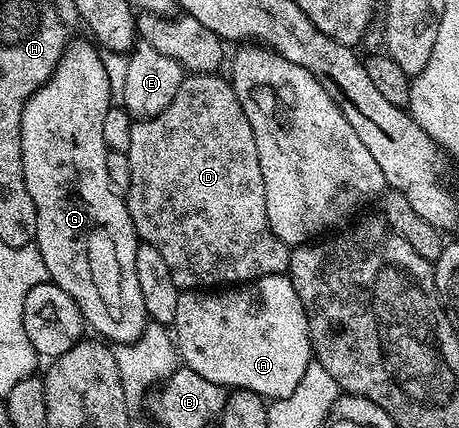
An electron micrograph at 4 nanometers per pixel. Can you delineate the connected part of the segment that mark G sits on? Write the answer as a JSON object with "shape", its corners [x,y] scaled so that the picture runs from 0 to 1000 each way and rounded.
{"shape":[[[150,96],[139,114],[139,129],[122,164],[113,171],[113,185],[96,196],[83,215],[54,243],[48,262],[48,299],[44,301],[44,325],[48,327],[48,402],[57,421],[57,449],[65,449],[65,467],[74,467],[78,488],[78,554],[74,572],[87,586],[92,607],[105,629],[105,645],[111,657],[122,661],[135,682],[144,682],[170,710],[179,729],[185,755],[211,771],[220,792],[233,794],[244,804],[277,804],[296,799],[314,783],[316,762],[325,759],[327,745],[318,729],[318,710],[309,710],[309,680],[301,673],[301,636],[292,636],[292,598],[301,558],[296,535],[283,514],[277,470],[240,430],[240,409],[231,404],[231,364],[235,362],[235,339],[222,327],[222,290],[231,283],[231,262],[248,245],[242,220],[240,189],[233,187],[231,161],[224,157],[222,126],[198,96],[166,98]]]}

